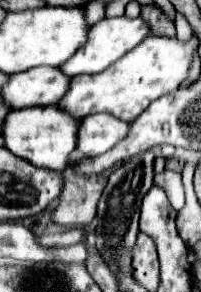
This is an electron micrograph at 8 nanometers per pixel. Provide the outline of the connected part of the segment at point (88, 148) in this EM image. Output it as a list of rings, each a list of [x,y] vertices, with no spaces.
[[[109,113],[89,115],[83,119],[79,129],[77,151],[83,157],[97,157],[113,149],[113,145],[117,145],[121,139],[125,139],[129,129],[131,129],[131,123],[111,117]]]

